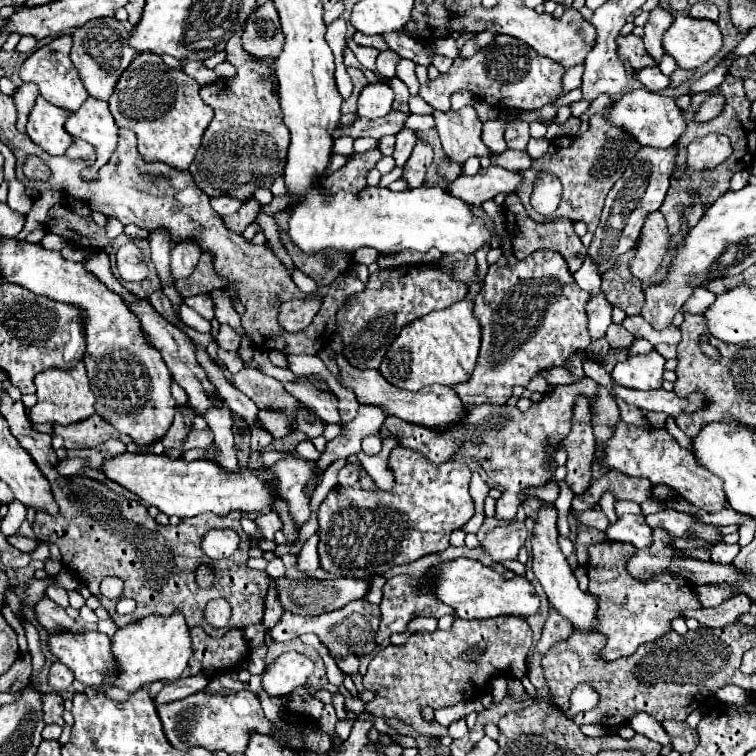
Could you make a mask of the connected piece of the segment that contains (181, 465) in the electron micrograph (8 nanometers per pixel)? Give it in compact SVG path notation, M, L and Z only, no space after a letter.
M124 452L112 460L108 460L104 466L102 466L104 474L126 486L130 492L138 494L144 502L156 506L160 512L168 514L168 516L178 516L178 518L186 518L186 516L198 516L202 512L212 512L216 516L228 516L230 512L238 510L242 514L250 514L250 512L260 512L264 508L276 508L276 500L284 500L290 508L290 516L294 520L294 524L300 528L304 522L310 520L310 498L312 498L312 492L314 488L310 490L310 494L306 492L306 484L308 482L318 482L322 478L322 470L318 468L316 460L306 460L302 456L298 456L296 452L286 452L282 460L278 460L276 464L272 464L268 470L272 474L276 474L276 480L274 482L264 482L260 480L248 466L244 468L238 468L234 472L226 472L218 462L210 462L210 460L196 460L196 462L182 462L182 458L178 460L170 460L166 456L156 456L156 454L130 454L130 452Z

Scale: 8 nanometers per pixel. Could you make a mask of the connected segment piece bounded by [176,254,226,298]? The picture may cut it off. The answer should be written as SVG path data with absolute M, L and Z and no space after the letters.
M202 254L200 262L190 278L176 280L176 290L182 298L196 296L196 294L208 294L214 288L226 288L226 284L220 278L216 278L214 268L212 268L212 260L208 254Z

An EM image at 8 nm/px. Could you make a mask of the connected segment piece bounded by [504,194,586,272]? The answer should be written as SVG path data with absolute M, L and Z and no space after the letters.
M516 194L506 196L504 214L506 214L506 230L512 232L512 244L514 244L514 256L516 258L526 258L528 254L532 254L532 248L552 248L552 250L556 250L564 256L564 260L570 266L570 272L576 272L578 266L582 266L582 258L586 256L586 248L580 242L580 236L574 232L572 220L560 218L560 220L554 220L554 222L538 224L526 214L526 210L524 210L524 206L522 206L522 202Z

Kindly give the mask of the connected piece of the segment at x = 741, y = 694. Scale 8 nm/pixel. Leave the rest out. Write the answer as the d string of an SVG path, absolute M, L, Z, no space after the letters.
M724 686L716 692L716 698L730 704L748 704L748 692L738 686Z

